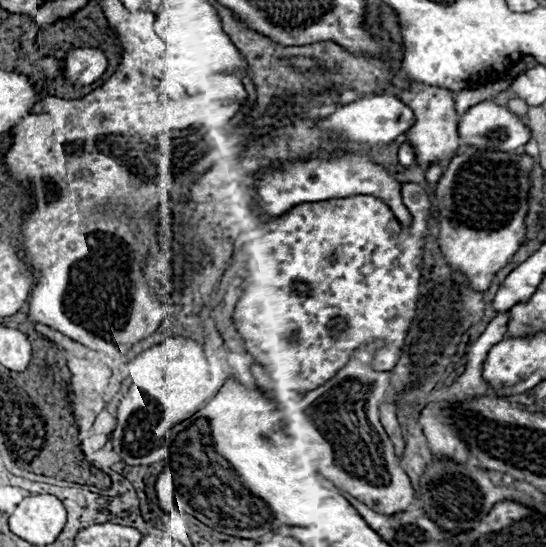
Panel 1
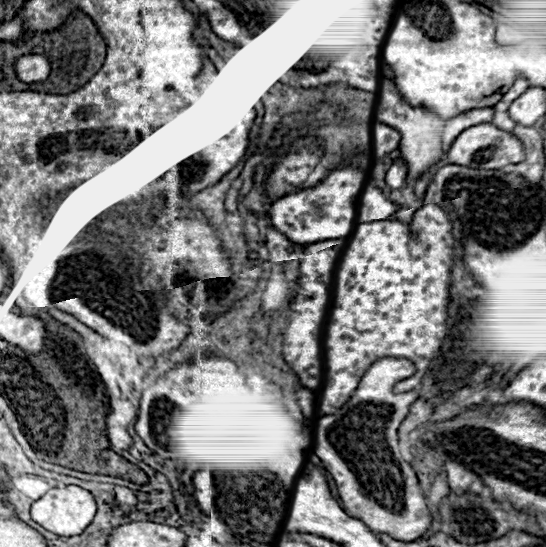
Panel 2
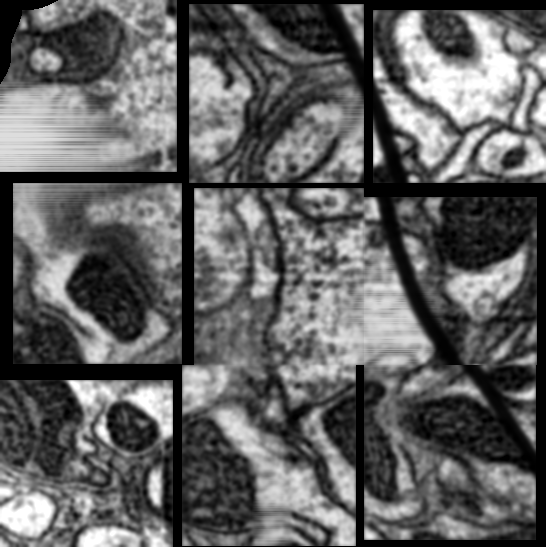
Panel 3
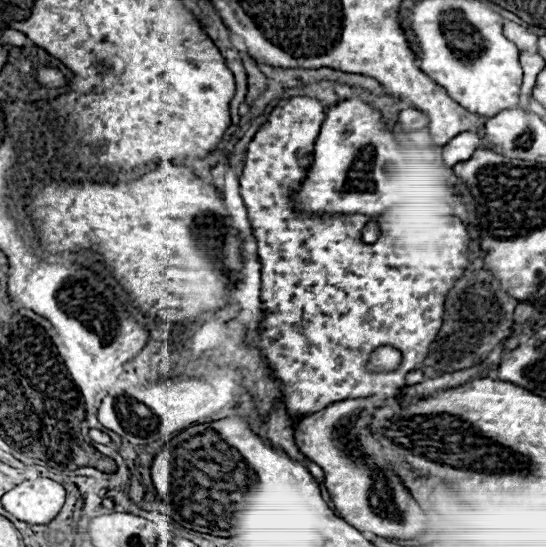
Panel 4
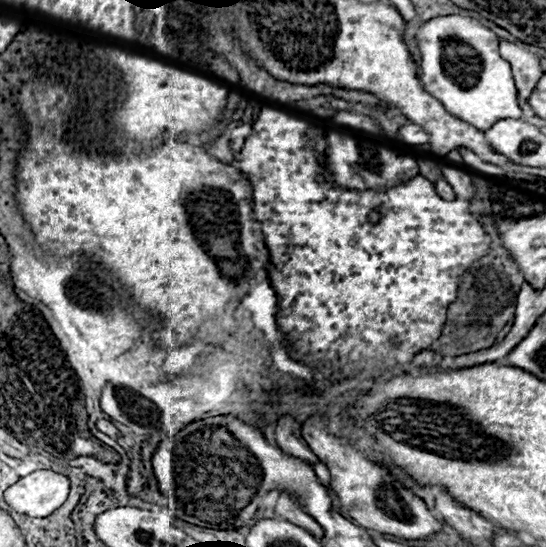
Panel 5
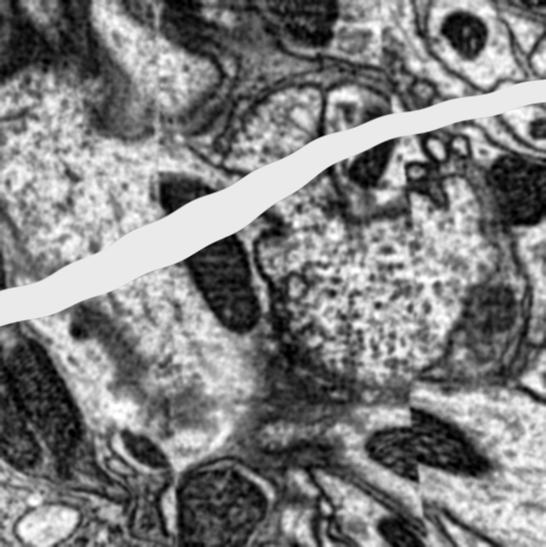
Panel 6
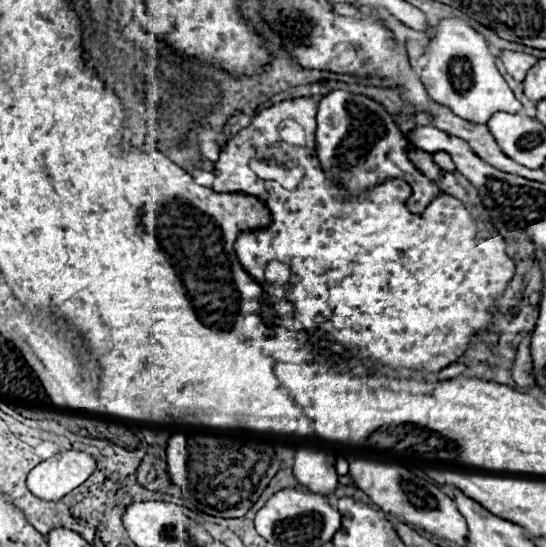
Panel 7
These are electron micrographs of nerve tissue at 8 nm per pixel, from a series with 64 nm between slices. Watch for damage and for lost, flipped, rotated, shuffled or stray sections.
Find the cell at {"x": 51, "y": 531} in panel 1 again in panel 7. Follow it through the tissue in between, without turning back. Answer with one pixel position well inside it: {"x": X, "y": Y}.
{"x": 52, "y": 479}

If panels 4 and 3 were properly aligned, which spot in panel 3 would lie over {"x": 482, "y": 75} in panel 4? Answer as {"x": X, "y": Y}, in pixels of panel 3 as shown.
{"x": 479, "y": 90}

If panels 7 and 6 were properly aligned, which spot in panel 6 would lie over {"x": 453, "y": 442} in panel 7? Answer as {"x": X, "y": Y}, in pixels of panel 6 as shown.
{"x": 448, "y": 433}

